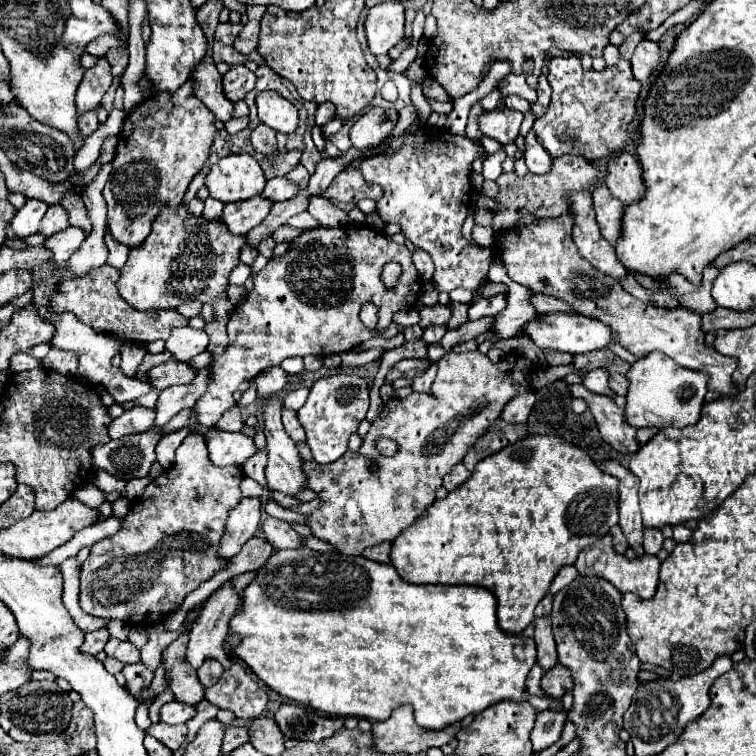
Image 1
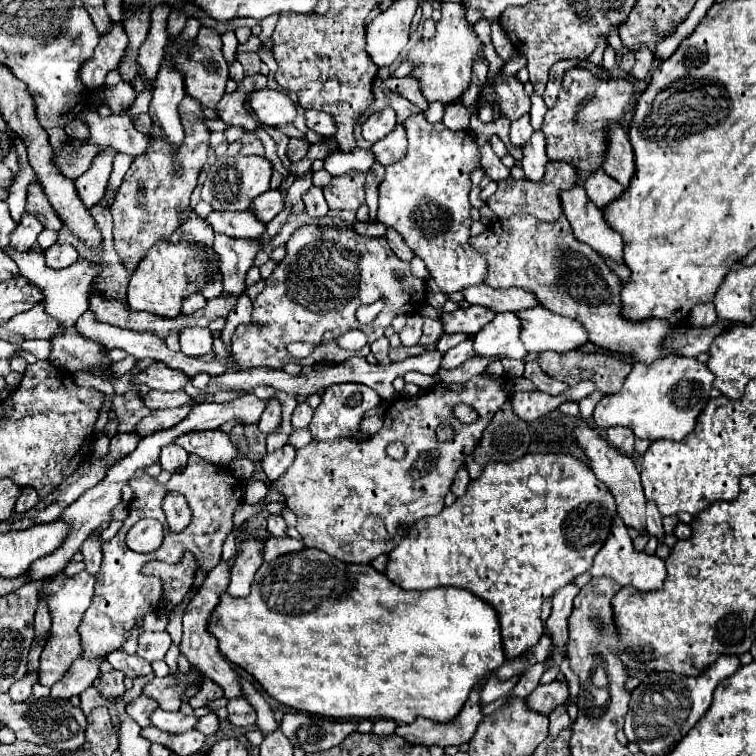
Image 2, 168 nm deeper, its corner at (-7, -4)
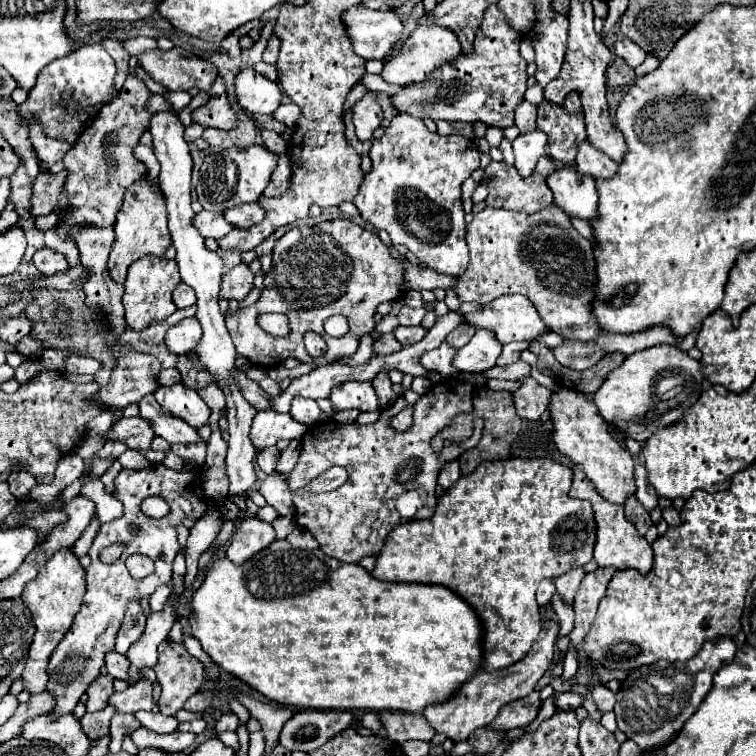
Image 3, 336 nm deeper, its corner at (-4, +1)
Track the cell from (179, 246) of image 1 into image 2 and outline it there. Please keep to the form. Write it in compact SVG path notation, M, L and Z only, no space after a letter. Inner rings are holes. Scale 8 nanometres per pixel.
M159 241L151 251L141 259L133 277L127 287L127 303L131 311L147 311L159 317L177 317L181 313L181 301L191 293L199 293L203 287L209 265L205 261L205 245L187 245L177 243L171 245L169 241Z

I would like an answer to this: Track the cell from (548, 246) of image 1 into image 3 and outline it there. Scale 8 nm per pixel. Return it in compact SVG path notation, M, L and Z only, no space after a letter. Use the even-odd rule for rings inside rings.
M552 204L540 214L524 214L486 206L482 212L474 214L474 220L466 226L466 242L470 248L470 264L454 286L454 292L462 302L488 304L494 298L506 294L522 294L536 306L544 322L548 322L548 328L562 334L564 338L586 342L604 334L592 312L592 300L596 298L594 246L574 230L570 216L560 206Z

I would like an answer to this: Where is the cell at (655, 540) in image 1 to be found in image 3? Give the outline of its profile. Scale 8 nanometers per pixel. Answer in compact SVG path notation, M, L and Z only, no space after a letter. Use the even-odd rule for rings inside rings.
M638 464L634 468L634 478L636 478L636 498L642 502L642 506L650 512L658 506L658 494L656 490L652 490L652 486L648 486L648 478L644 474L644 466Z

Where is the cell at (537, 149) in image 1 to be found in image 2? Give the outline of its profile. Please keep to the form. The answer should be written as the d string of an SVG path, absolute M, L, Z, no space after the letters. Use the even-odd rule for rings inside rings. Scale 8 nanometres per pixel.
M535 131L531 139L521 147L523 149L523 159L521 167L525 171L525 177L531 181L539 181L545 175L545 165L547 165L547 155L545 155L545 135L543 131Z

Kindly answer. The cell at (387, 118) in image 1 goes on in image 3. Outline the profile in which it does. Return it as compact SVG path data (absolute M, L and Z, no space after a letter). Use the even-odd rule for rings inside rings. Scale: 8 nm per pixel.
M368 92L362 100L356 102L354 106L354 126L356 126L356 136L358 140L372 140L372 134L378 126L382 126L384 114L382 108L376 102L374 92Z

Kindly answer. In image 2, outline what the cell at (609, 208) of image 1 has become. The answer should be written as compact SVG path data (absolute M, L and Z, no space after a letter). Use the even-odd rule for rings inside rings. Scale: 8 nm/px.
M603 169L591 173L585 181L585 191L589 195L589 199L603 209L605 205L609 205L611 201L615 201L621 193L623 193L623 185L615 183L615 179L611 179Z

